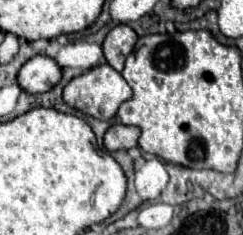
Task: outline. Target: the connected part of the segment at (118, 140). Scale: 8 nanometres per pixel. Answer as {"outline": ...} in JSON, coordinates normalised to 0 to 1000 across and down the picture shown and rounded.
{"outline":[[[461,528],[428,570],[428,621],[444,647],[535,638],[568,613],[568,579],[576,579],[576,553],[560,536]]]}

